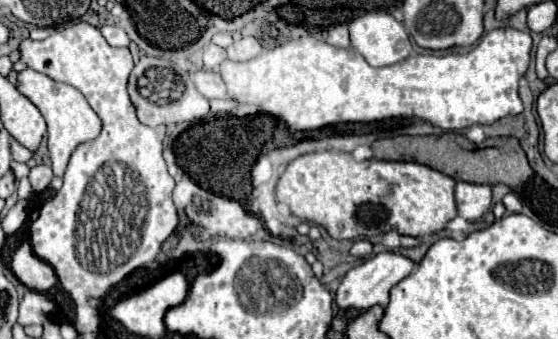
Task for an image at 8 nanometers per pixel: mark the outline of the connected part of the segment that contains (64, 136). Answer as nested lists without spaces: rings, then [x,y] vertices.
[[[25,69],[19,73],[17,79],[17,89],[41,111],[41,115],[47,121],[47,147],[49,147],[49,155],[53,161],[53,175],[63,177],[63,171],[69,163],[71,153],[75,151],[75,147],[83,141],[91,141],[101,133],[101,119],[97,117],[97,113],[91,109],[91,105],[87,103],[87,99],[81,95],[81,91],[77,91],[75,87],[67,85],[67,83],[57,83],[53,79],[49,79],[47,75],[41,75],[33,69]]]

